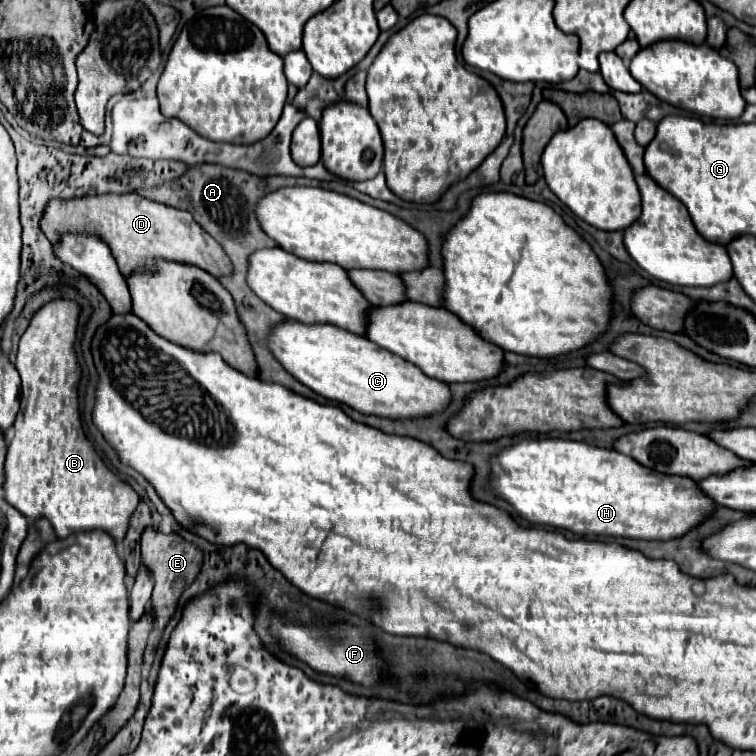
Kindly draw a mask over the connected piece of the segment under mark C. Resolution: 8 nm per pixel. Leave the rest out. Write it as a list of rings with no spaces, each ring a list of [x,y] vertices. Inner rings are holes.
[[[295,320],[281,322],[269,338],[273,356],[283,368],[313,392],[351,406],[361,414],[389,420],[425,418],[443,412],[453,394],[447,384],[425,376],[407,360],[391,356],[391,352],[371,344],[363,336],[355,336],[331,324],[301,324]]]

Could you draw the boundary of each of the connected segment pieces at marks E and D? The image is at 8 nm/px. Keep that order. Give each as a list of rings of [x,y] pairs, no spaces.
[[[151,524],[145,528],[145,532],[141,536],[141,556],[143,556],[143,564],[147,568],[151,568],[153,580],[155,580],[153,598],[151,598],[151,614],[155,620],[153,624],[159,632],[163,632],[163,628],[167,626],[167,622],[173,618],[173,614],[177,610],[177,602],[179,602],[183,588],[187,584],[191,584],[201,570],[203,550],[197,544],[183,540],[179,534],[175,534],[175,532],[163,534],[161,530],[157,530],[157,526]]]
[[[105,194],[67,202],[51,200],[41,220],[41,230],[51,244],[57,244],[63,232],[97,236],[109,246],[111,256],[115,258],[125,280],[127,276],[131,276],[131,272],[137,270],[155,272],[157,260],[197,266],[215,278],[231,276],[233,272],[231,260],[227,260],[223,248],[217,244],[217,240],[211,238],[211,234],[203,232],[203,228],[193,220],[189,212],[147,200],[139,194]]]

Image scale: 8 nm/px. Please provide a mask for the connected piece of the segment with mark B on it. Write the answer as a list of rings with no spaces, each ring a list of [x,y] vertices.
[[[51,300],[35,312],[19,340],[15,366],[21,374],[21,406],[9,440],[3,492],[29,522],[45,516],[59,538],[67,538],[75,530],[105,528],[121,542],[139,496],[105,466],[81,428],[77,400],[81,368],[75,354],[79,314],[77,302]]]

